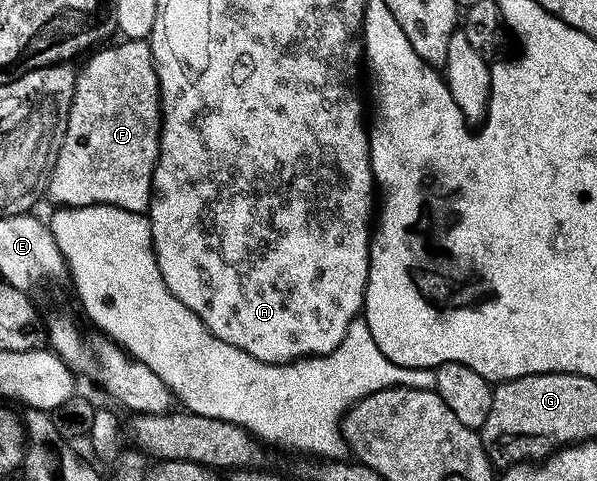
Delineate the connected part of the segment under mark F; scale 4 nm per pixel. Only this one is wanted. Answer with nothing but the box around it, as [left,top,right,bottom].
[48,39,162,214]

